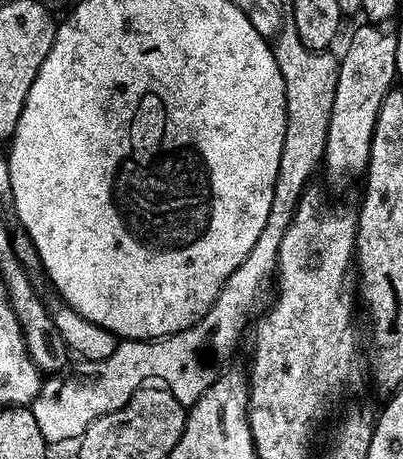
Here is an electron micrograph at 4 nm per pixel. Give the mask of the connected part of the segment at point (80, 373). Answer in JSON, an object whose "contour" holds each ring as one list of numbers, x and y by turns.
{"contour":[[288,19,281,25,279,33,271,42,274,63,278,63,278,71,282,71,282,83,286,95,286,135,282,139,282,159,278,159,278,179,274,179,274,199,270,199,270,215,266,215,266,227,262,227,262,235,250,247,250,255,242,259,240,266,226,279,218,299,206,311,206,315,196,325,183,329,180,333,172,333,169,337,161,337,150,341,121,340,116,346,114,355,110,359,101,361,80,361,77,369,69,368,63,375,52,375,41,384,38,395,32,400,31,410,35,421,38,422,38,431,42,431,45,441,75,442,102,415,115,409,121,409,135,393,142,388,151,377,157,377,157,382,163,383,185,407,191,407,197,399,208,390,220,377,222,370,229,364,232,352,236,349,236,340,248,321,252,312,257,312,256,304,260,301,264,289,271,290,276,276,276,264,282,247,282,235,286,235,286,227,294,219,294,211,302,199,304,190,309,188,312,176,316,169,321,168,326,147,326,131,330,131,330,115,334,107,334,91,338,87,338,71,340,63,337,54,323,49,308,49,306,43,298,35,294,23]]}

